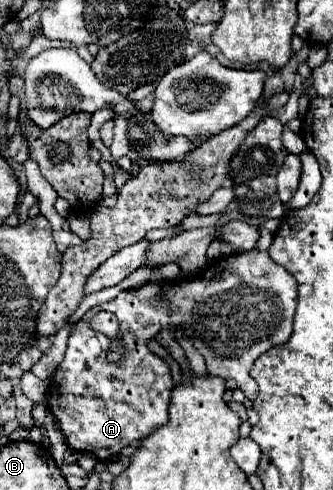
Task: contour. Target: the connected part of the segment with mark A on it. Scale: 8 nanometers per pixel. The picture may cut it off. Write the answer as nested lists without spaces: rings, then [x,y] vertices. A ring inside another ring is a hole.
[[[252,249],[216,261],[196,279],[146,283],[120,291],[116,299],[92,307],[72,327],[66,355],[50,385],[48,405],[58,419],[68,447],[90,453],[98,461],[108,461],[132,441],[168,423],[174,381],[168,365],[148,349],[148,339],[170,325],[182,327],[192,341],[198,337],[198,349],[206,359],[208,371],[224,379],[236,379],[246,399],[254,401],[258,385],[250,377],[252,363],[268,349],[284,345],[290,339],[298,301],[296,287],[298,283],[292,273],[274,263],[268,251]],[[98,311],[110,311],[118,319],[126,353],[120,363],[106,359],[110,339],[90,329],[90,319]]]

